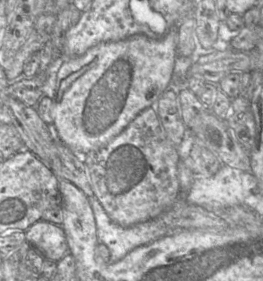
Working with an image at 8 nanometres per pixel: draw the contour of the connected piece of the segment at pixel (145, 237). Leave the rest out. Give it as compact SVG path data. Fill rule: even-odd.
M95 195L89 197L89 201L95 217L98 240L110 250L110 263L119 261L137 247L179 231L171 230L160 218L122 227L110 219Z

